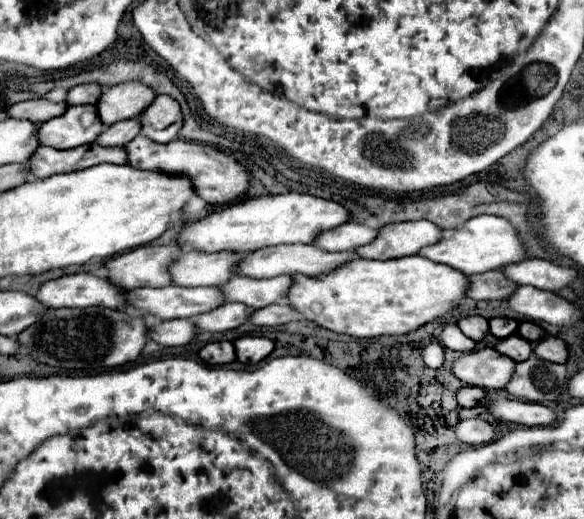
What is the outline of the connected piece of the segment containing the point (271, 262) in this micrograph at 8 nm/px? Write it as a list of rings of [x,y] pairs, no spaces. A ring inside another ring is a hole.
[[[314,244],[310,246],[270,246],[270,250],[258,250],[254,254],[248,254],[242,260],[242,266],[238,266],[238,274],[250,276],[250,278],[274,278],[280,274],[304,274],[304,276],[322,276],[328,272],[334,272],[336,268],[356,260],[358,254],[356,252],[326,252]]]

